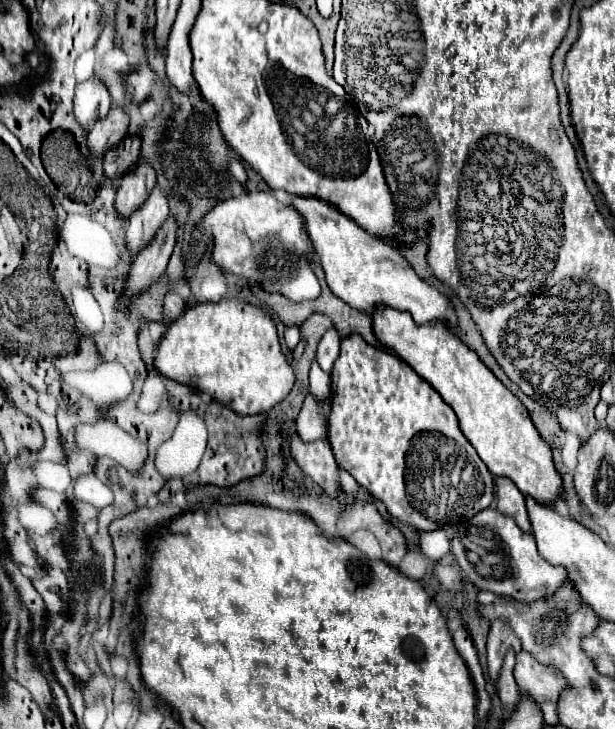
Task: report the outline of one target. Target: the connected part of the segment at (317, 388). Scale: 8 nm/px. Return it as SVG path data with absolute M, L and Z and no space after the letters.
M312 361L312 367L310 367L310 391L318 399L330 397L330 377L326 373L322 373L322 369L318 367L316 361Z

